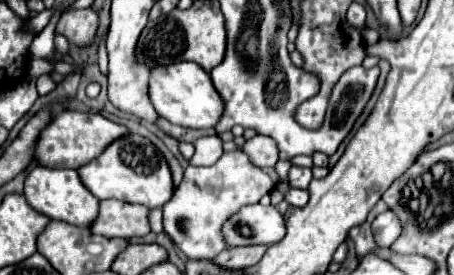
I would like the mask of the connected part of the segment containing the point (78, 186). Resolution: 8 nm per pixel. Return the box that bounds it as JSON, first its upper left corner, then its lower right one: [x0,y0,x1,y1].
[24,166,98,228]

